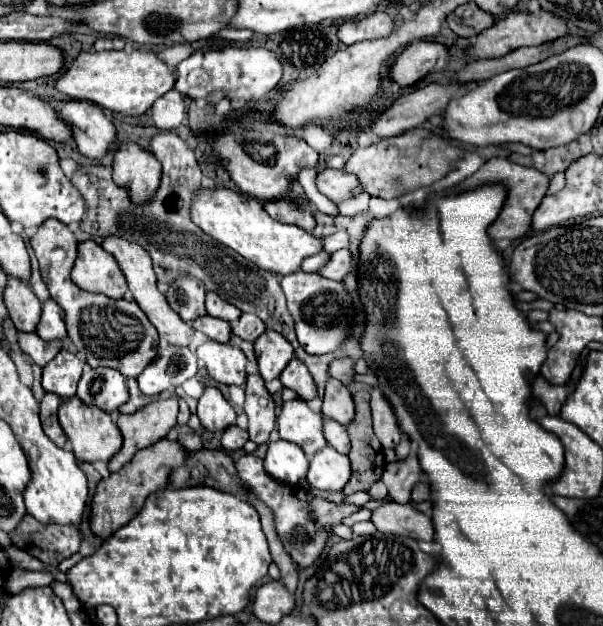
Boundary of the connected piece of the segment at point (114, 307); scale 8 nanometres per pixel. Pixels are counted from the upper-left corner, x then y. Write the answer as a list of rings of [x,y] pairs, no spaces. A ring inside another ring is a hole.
[[[49,218],[45,220],[37,232],[31,236],[33,252],[39,260],[39,270],[43,282],[47,284],[51,298],[65,310],[65,324],[71,342],[77,352],[91,364],[93,368],[107,366],[119,370],[125,378],[137,378],[149,362],[157,356],[157,330],[149,322],[147,314],[137,306],[135,300],[113,300],[105,294],[91,294],[75,286],[69,278],[73,262],[77,258],[77,238],[67,228],[67,224]]]

